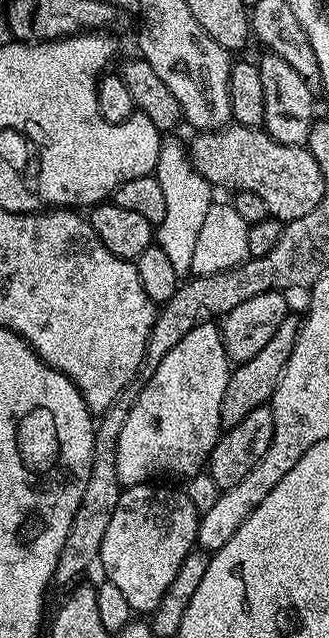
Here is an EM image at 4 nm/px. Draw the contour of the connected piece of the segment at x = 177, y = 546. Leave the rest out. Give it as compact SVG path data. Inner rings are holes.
M143 483L140 485L132 485L123 488L120 495L120 503L116 503L116 515L112 515L112 523L108 523L108 532L104 535L104 543L98 552L98 561L104 572L105 580L116 583L124 596L128 598L128 603L134 608L135 614L150 615L153 614L155 607L160 603L160 599L164 599L164 591L168 591L168 587L172 584L172 579L176 579L176 571L180 571L180 563L184 563L186 556L195 548L198 539L198 522L200 514L196 506L192 503L192 499L188 499L188 495L181 489L169 489L166 483Z

